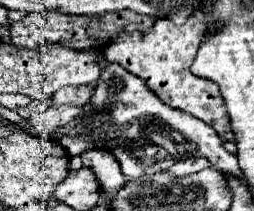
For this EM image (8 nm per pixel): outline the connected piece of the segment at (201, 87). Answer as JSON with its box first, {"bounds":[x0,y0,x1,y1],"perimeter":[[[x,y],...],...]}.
{"bounds":[105,16,233,140],"perimeter":[[[189,16],[183,26],[175,26],[171,20],[155,20],[153,28],[147,32],[123,32],[105,48],[105,58],[109,62],[121,64],[127,72],[145,80],[147,88],[151,88],[165,104],[171,108],[179,108],[189,112],[191,116],[211,124],[215,132],[223,140],[233,140],[231,122],[227,116],[227,108],[223,108],[223,98],[219,96],[219,86],[211,80],[203,80],[191,74],[191,62],[201,44],[203,32],[207,30],[207,22],[197,16]]]}

